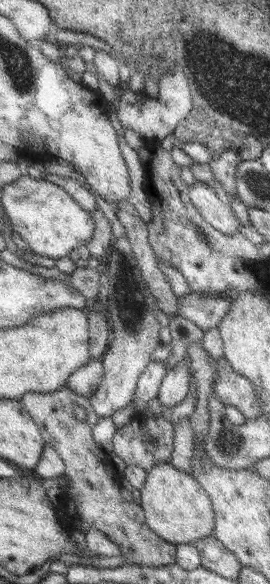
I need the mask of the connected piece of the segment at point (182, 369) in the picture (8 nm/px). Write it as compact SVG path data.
M181 361L172 369L168 370L161 384L159 397L163 407L169 412L185 401L190 395L189 386L191 386L191 372L187 364Z

